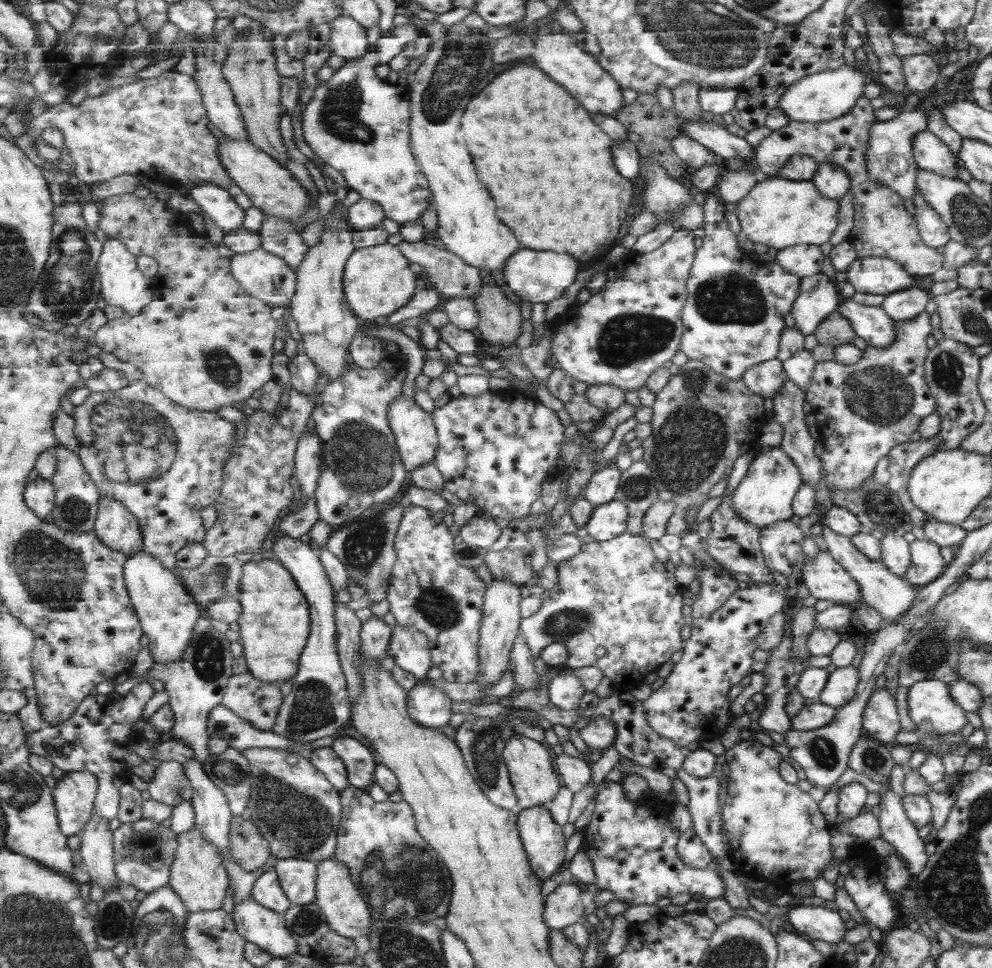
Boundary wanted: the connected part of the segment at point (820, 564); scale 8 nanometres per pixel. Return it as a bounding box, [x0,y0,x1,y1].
[799,551,861,608]

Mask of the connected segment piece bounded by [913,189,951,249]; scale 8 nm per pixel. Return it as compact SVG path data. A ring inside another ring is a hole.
M915 189L913 202L915 205L914 219L922 242L929 247L940 249L951 239L947 226L942 222L940 214L926 201L924 193Z

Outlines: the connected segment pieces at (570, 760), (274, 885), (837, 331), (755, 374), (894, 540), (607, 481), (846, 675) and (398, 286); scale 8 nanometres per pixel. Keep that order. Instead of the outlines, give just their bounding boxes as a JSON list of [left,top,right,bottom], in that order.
[[557,753,594,794],[253,867,294,914],[814,311,857,348],[742,359,787,399],[881,534,911,579],[584,463,624,506],[819,665,860,709],[345,243,422,320]]

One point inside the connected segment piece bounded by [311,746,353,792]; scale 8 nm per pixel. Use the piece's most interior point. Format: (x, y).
(326, 759)

